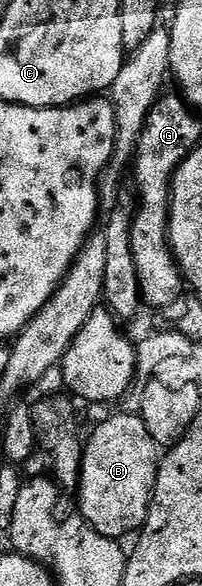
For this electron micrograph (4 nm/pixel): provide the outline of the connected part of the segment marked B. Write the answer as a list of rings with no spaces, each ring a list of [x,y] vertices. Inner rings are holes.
[[[136,413],[111,414],[93,429],[83,446],[80,482],[76,491],[80,495],[78,511],[96,532],[118,541],[144,526],[157,481],[160,449]]]

